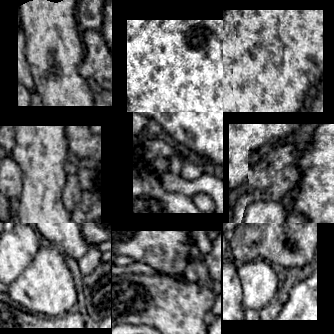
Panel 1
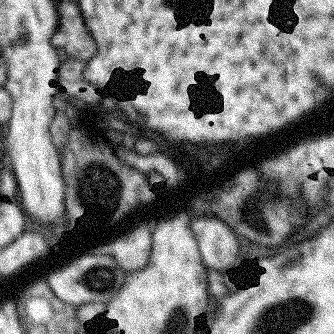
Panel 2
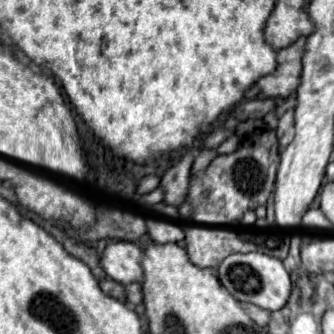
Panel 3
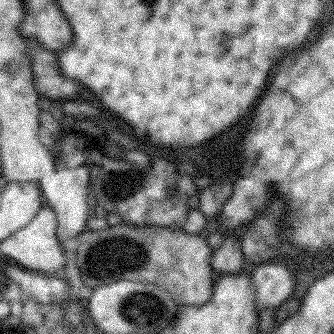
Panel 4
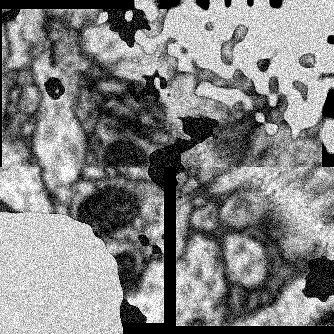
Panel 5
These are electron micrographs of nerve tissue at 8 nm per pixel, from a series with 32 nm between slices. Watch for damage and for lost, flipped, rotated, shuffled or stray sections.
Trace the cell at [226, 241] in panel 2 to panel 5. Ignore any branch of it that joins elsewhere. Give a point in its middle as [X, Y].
[247, 262]

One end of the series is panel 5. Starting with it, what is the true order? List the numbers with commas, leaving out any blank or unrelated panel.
5, 4, 3, 1, 2

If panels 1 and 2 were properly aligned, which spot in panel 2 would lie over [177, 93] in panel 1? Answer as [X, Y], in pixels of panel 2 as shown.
[146, 49]

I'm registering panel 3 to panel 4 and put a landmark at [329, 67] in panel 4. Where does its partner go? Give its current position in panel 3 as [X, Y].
[4, 82]

